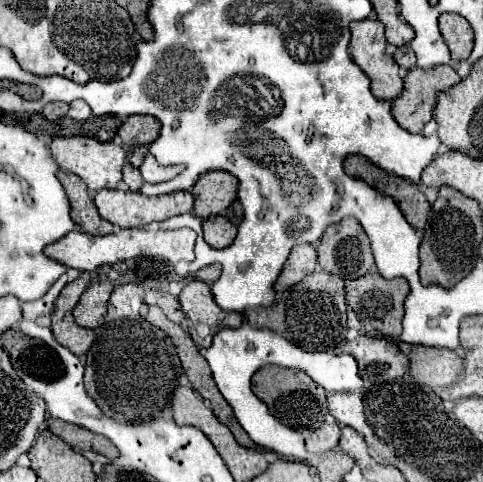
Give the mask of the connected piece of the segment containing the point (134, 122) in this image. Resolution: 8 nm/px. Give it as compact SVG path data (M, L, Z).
M128 116L118 130L124 146L152 144L160 134L160 122L154 116Z

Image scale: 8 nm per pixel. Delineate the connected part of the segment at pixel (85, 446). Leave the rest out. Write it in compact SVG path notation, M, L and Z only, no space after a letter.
M48 418L46 424L48 424L48 430L52 434L66 440L72 448L82 450L82 452L84 450L96 450L96 444L100 438L96 434L92 434L90 430L76 426L76 424L70 424L70 422L64 422L64 420L58 420L58 418Z

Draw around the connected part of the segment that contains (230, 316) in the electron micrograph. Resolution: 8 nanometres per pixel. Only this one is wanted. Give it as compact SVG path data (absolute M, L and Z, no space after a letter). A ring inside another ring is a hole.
M200 280L188 282L178 300L190 322L190 336L200 348L208 348L212 344L212 336L220 328L238 328L242 324L242 314L218 308L212 300L210 286ZM200 328L206 328L204 334L200 334Z

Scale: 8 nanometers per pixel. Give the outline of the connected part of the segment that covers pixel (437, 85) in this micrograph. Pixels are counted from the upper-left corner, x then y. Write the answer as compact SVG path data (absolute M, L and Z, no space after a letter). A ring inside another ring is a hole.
M440 64L428 70L412 68L404 78L400 96L392 102L392 116L412 134L420 134L424 124L432 118L432 106L438 90L448 90L458 84L460 76L452 66Z

